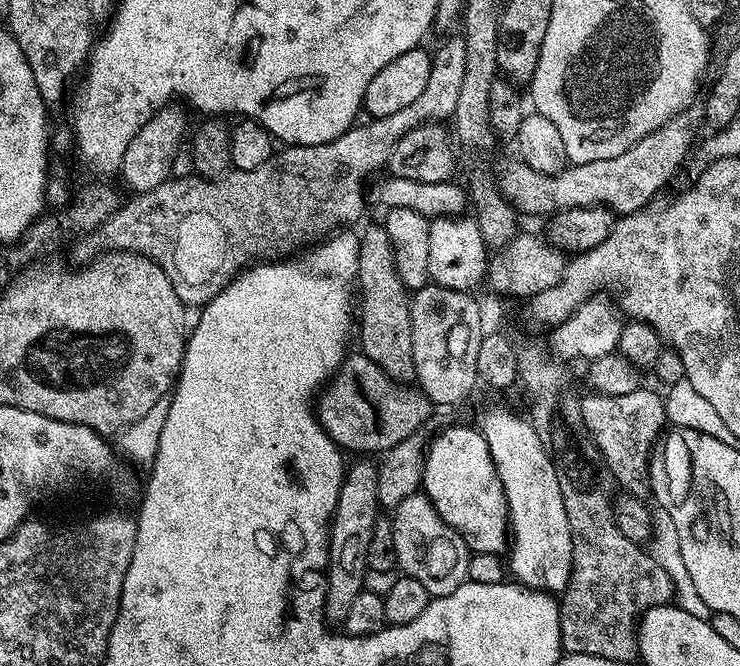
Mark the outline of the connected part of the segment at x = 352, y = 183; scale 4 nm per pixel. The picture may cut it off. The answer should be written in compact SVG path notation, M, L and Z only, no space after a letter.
M452 38L449 44L441 46L437 52L431 53L432 65L430 66L430 82L426 82L426 90L422 90L422 95L415 102L410 102L410 106L398 110L398 114L388 114L386 118L378 118L377 120L369 119L368 124L363 122L357 123L339 136L336 140L331 140L325 144L305 144L303 146L288 146L283 150L277 151L262 166L258 166L258 170L229 170L223 176L215 178L205 178L198 175L190 175L186 178L170 178L166 182L162 182L162 186L154 186L154 190L142 192L133 195L132 200L125 199L116 213L106 222L102 222L102 226L98 226L98 230L88 233L79 241L80 249L77 250L76 256L80 262L88 262L93 258L105 252L137 252L143 256L149 256L155 264L162 266L162 270L166 270L166 278L170 278L170 282L174 286L174 294L178 294L178 298L189 309L199 310L205 304L217 296L231 280L235 280L245 268L249 267L253 262L263 261L265 258L284 258L289 254L295 253L303 240L319 241L321 238L327 237L329 234L335 233L337 230L343 229L345 226L352 226L352 223L359 218L364 212L364 200L366 204L366 184L364 188L364 180L371 181L373 179L372 172L379 173L381 169L387 165L392 151L400 139L406 134L410 134L410 130L414 130L419 124L427 124L429 122L448 122L456 115L456 107L458 106L458 98L462 91L462 82L466 82L466 42L462 38Z

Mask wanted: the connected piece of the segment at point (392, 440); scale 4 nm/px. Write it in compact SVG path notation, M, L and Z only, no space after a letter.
M352 354L324 385L314 411L324 432L330 434L340 449L356 452L352 454L383 454L398 446L398 442L417 435L432 416L432 401L423 389L412 386L392 379L378 362L363 354Z

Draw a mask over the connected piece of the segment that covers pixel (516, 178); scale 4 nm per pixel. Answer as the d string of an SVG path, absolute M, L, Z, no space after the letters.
M693 106L658 126L658 130L646 134L646 138L634 142L634 146L618 154L618 158L602 158L598 162L572 164L554 174L539 173L523 162L508 164L504 168L503 187L513 205L521 213L529 212L532 216L538 215L539 212L555 214L563 212L566 208L597 206L612 207L618 214L636 212L657 199L663 193L660 191L675 178L676 171L683 166L684 159L688 156L688 151L691 148L693 151L697 143L696 131L700 128L700 120L702 124L705 116L703 107Z

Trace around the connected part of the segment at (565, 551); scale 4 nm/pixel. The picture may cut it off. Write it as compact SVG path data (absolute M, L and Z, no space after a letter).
M498 410L486 415L482 431L508 502L512 557L507 557L506 564L511 575L525 588L563 593L572 576L572 535L552 456L531 419L523 420L516 412Z

